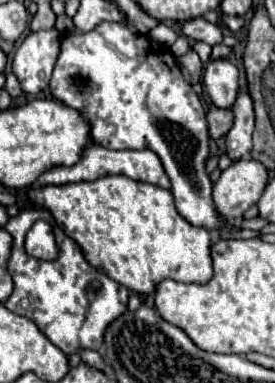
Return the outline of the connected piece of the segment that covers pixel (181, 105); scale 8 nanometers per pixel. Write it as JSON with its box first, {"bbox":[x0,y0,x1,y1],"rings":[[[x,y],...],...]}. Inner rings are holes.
{"bbox":[50,23,236,231],"rings":[[[100,23],[90,33],[66,35],[62,41],[62,51],[58,55],[50,91],[56,99],[68,107],[80,109],[92,127],[92,137],[98,145],[108,149],[152,149],[162,159],[164,171],[172,183],[172,195],[176,199],[178,213],[192,225],[204,229],[226,227],[236,231],[236,225],[230,225],[214,209],[212,199],[212,181],[206,173],[206,159],[210,155],[210,135],[206,125],[206,111],[180,73],[180,65],[168,47],[152,41],[146,35],[134,33],[126,25],[118,23]]]}

